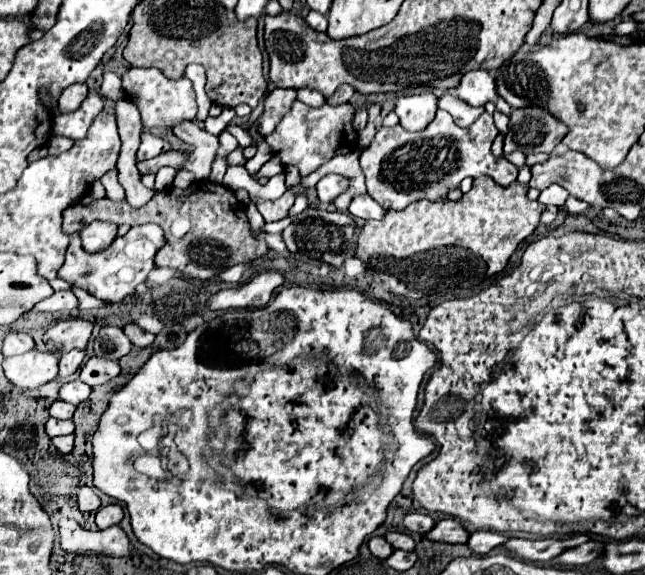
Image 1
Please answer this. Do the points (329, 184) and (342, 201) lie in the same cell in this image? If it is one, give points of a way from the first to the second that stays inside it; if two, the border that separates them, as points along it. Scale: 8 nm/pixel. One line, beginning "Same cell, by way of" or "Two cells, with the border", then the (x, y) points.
Two cells, with the border (313, 188), (316, 181), (322, 179), (324, 175), (335, 173), (345, 177), (349, 183), (348, 188), (341, 195), (338, 195), (333, 203)

